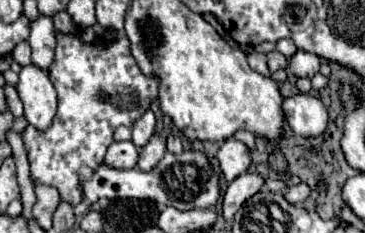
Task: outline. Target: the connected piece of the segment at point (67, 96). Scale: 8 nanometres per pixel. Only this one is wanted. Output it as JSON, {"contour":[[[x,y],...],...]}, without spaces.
{"contour":[[[55,32],[55,58],[49,66],[49,78],[59,94],[59,108],[53,118],[53,124],[47,130],[37,130],[31,124],[21,132],[21,138],[25,142],[27,158],[31,164],[31,178],[37,184],[53,186],[59,190],[61,202],[69,202],[71,206],[77,206],[81,202],[81,182],[97,170],[97,166],[103,164],[103,156],[107,148],[113,142],[113,132],[119,126],[133,126],[141,114],[151,106],[151,102],[157,98],[157,80],[147,78],[141,74],[135,58],[129,52],[129,40],[121,34],[115,40],[89,44],[79,38],[79,34],[61,34]]]}

